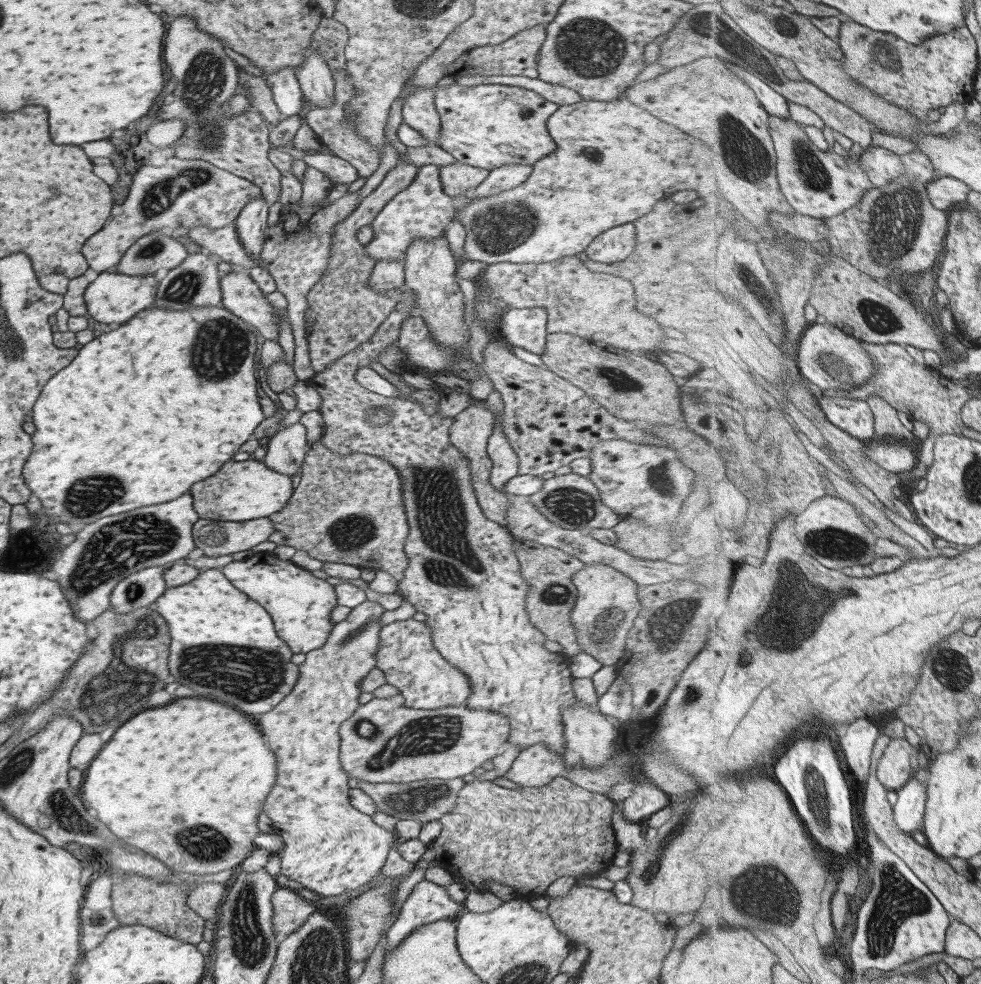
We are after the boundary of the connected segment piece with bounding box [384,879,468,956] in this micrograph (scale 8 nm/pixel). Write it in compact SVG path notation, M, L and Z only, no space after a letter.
M426 879L422 880L414 886L402 904L396 921L388 929L384 956L416 928L440 919L456 919L466 911L468 909L464 901L457 902L442 886Z

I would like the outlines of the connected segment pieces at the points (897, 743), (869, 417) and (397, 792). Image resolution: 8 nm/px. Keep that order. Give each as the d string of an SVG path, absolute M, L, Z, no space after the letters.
M892 736L877 766L878 776L888 790L899 792L915 778L912 756L919 754L920 752L908 742L906 737L894 738Z
M853 397L817 399L827 418L837 427L865 442L877 435L875 412L870 403Z
M461 778L442 780L416 780L416 782L364 782L358 780L358 788L362 789L376 803L377 811L392 815L400 820L417 820L421 824L431 820L441 819L450 812L456 804L459 790L464 787L465 782Z

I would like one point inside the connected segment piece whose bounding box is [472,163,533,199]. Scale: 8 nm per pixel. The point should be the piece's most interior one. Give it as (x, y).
(507, 176)

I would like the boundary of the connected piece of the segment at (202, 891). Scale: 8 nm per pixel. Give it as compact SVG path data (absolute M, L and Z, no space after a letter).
M216 882L198 883L196 887L190 889L186 904L190 906L190 910L200 914L207 925L211 925L217 919L218 908L227 892L226 885Z

